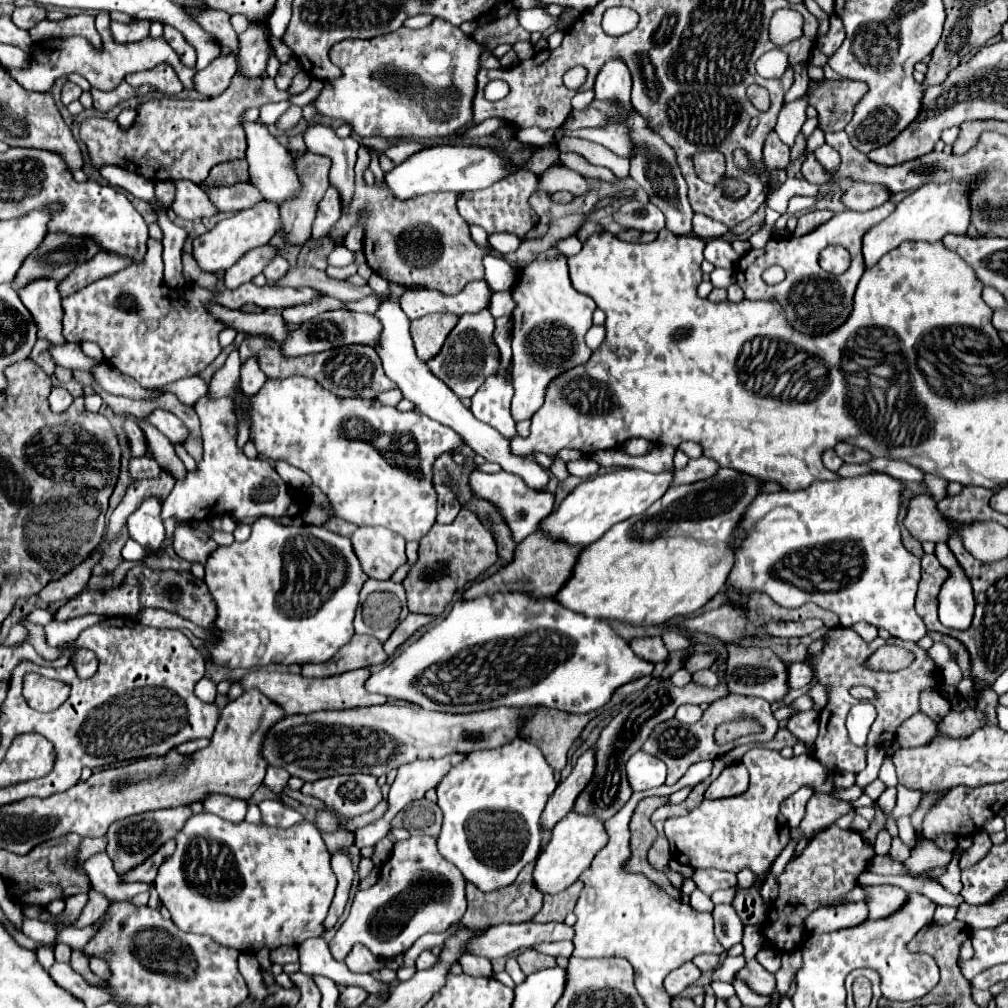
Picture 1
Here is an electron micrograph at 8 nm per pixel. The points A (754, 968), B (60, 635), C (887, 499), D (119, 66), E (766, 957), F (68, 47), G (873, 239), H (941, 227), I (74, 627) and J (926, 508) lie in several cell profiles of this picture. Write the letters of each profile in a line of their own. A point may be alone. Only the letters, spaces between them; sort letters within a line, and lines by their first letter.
A
B I
C
D F
E
G H
J

